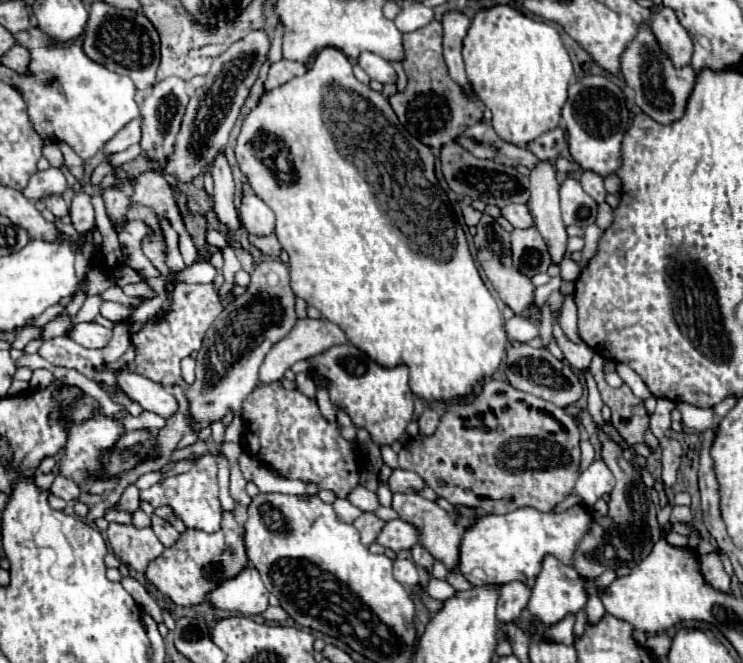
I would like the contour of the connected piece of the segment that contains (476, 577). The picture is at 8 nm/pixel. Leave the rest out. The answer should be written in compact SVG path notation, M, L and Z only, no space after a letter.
M579 504L571 506L569 510L565 510L561 514L553 514L553 512L545 514L535 508L525 506L525 508L517 508L517 510L513 510L509 514L501 514L501 516L495 516L495 514L479 516L473 520L473 524L463 534L463 540L459 546L459 566L457 568L473 586L479 586L479 584L499 584L501 586L511 580L523 580L527 586L533 586L535 578L541 570L541 560L545 554L553 554L555 558L563 560L565 564L571 564L575 546L585 536L589 524L591 524L591 512Z

